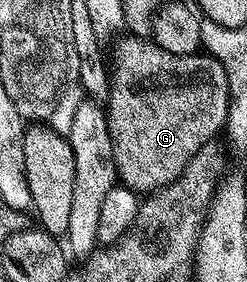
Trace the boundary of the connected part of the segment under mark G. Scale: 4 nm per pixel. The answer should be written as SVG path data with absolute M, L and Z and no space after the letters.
M124 35L124 38L113 47L112 57L110 53L110 76L106 81L106 90L108 89L106 112L108 126L110 127L110 139L114 147L116 176L119 184L123 185L125 189L133 191L165 189L167 185L174 183L174 179L178 179L178 175L182 175L182 171L186 171L186 163L190 163L190 159L194 159L194 155L198 155L198 151L202 151L202 147L206 147L206 143L216 141L221 136L226 123L226 111L228 110L228 100L230 99L230 87L226 83L226 71L222 67L222 63L218 63L218 59L214 59L210 55L200 56L170 54L169 51L163 50L162 47L156 45L152 39L135 35Z

